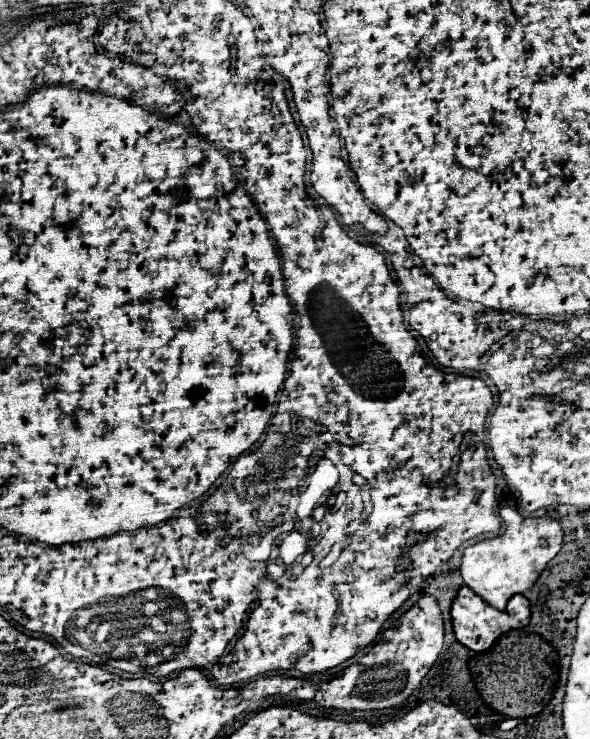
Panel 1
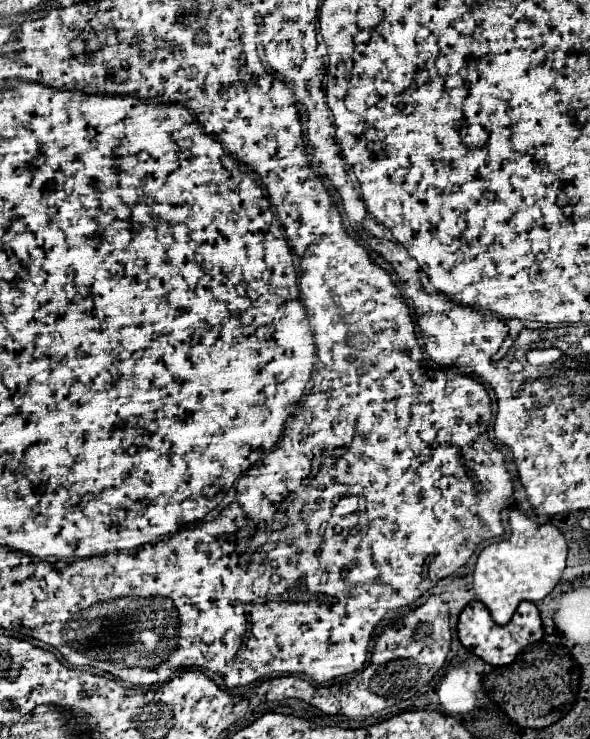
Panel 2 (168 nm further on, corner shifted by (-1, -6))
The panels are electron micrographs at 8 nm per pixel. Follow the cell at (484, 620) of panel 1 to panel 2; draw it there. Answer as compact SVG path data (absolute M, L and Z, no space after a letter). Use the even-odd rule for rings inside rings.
M472 601L464 607L464 611L460 613L458 619L458 637L462 641L462 645L472 651L474 655L478 655L480 659L484 659L488 665L494 667L502 667L508 665L516 659L516 655L530 643L536 643L542 639L542 621L538 615L538 609L534 603L530 601L522 601L514 613L514 617L506 623L506 625L498 625L494 623L490 611L480 603L480 601Z

